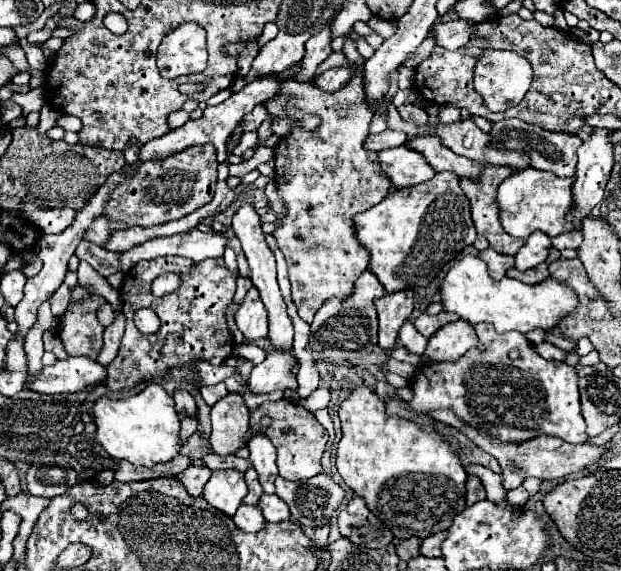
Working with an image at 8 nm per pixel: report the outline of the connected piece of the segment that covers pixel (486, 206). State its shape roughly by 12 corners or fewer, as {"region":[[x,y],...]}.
{"region":[[486,166],[460,178],[476,232],[490,248],[514,256],[524,240],[498,220],[496,190],[514,170]]}

